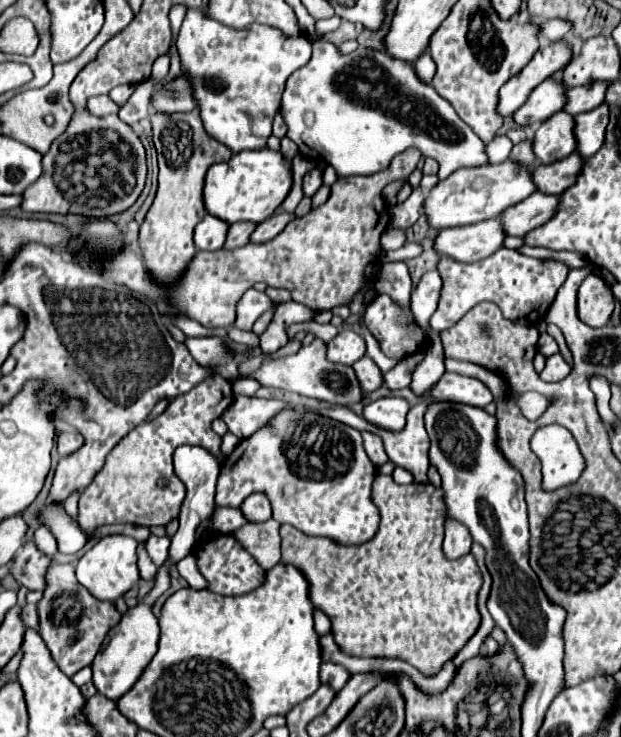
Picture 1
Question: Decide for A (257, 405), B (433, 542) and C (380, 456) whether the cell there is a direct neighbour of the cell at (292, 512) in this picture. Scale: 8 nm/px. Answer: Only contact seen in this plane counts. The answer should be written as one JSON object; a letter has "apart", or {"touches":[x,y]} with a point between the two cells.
{"A":{"touches":[265,424]},"B":{"touches":[334,540]},"C":{"touches":[366,451]}}

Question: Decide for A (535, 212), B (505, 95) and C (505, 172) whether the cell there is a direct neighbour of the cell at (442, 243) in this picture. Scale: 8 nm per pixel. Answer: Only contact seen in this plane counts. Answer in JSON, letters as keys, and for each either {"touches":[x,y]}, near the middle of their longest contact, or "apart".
{"A":{"touches":[502,227]},"B":"apart","C":{"touches":[468,224]}}

